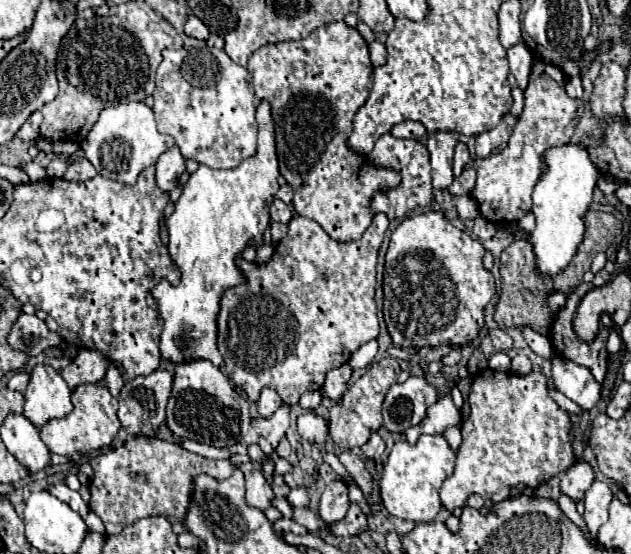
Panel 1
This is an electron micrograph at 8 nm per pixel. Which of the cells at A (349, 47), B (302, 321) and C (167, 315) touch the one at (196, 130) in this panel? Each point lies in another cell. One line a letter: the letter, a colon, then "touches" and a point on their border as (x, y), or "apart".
A: touches (252, 84)
B: apart
C: touches (245, 159)

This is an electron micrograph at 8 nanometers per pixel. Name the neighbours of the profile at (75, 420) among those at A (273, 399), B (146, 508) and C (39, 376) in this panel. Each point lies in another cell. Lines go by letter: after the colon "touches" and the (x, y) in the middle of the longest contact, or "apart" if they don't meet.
A: apart
B: touches (99, 451)
C: touches (64, 416)

